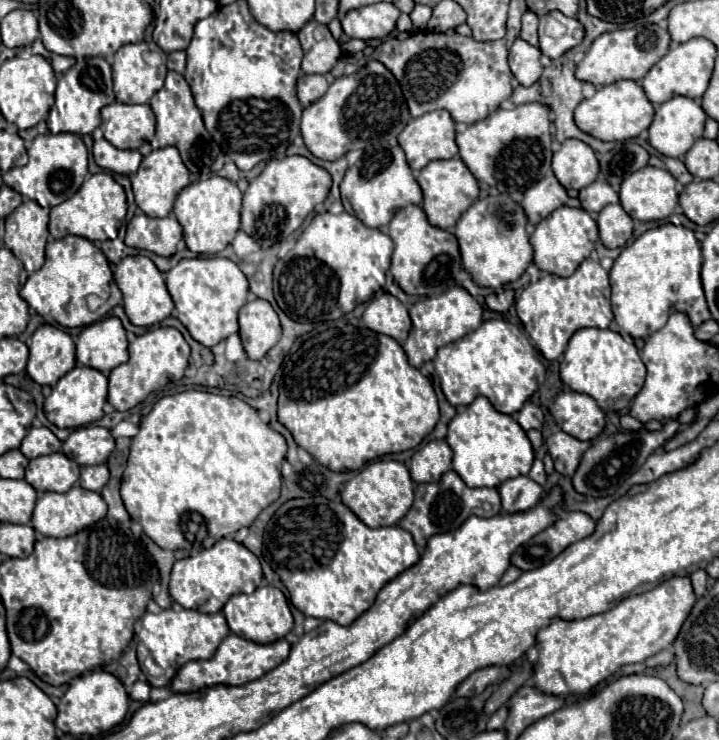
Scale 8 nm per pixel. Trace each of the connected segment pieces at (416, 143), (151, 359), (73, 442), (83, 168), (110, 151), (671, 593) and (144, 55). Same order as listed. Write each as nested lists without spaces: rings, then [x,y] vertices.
[[[437,109],[411,119],[399,133],[399,145],[407,155],[407,163],[413,171],[423,169],[433,159],[453,159],[459,149],[455,143],[451,113]]]
[[[157,327],[139,335],[129,343],[129,361],[115,367],[109,375],[109,403],[117,411],[127,411],[139,405],[151,391],[165,387],[173,379],[181,379],[189,363],[189,343],[175,327]]]
[[[99,425],[79,427],[63,441],[63,453],[79,465],[105,463],[115,449],[115,439],[109,429]]]
[[[75,133],[37,135],[33,145],[29,147],[29,163],[25,167],[3,173],[3,181],[11,189],[37,201],[41,207],[49,209],[67,201],[71,195],[77,193],[77,189],[81,187],[87,175],[87,161],[89,161],[89,153],[79,135]]]
[[[105,139],[95,141],[93,157],[99,167],[113,171],[113,173],[123,173],[123,175],[135,173],[141,165],[141,159],[143,159],[143,155],[139,151],[121,151]]]
[[[675,577],[643,595],[623,599],[607,613],[577,621],[553,619],[537,635],[539,657],[533,665],[533,687],[557,697],[589,693],[623,665],[643,663],[647,657],[671,647],[693,603],[695,593],[689,577]]]
[[[129,43],[123,45],[111,63],[113,69],[113,87],[115,87],[115,95],[117,101],[121,103],[147,103],[151,99],[151,95],[155,95],[155,91],[159,91],[159,87],[163,87],[163,79],[167,75],[167,53],[157,47],[155,43]]]

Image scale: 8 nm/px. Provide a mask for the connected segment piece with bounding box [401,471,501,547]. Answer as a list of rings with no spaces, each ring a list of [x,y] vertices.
[[[447,471],[439,483],[423,483],[417,485],[415,491],[415,501],[409,509],[409,513],[401,519],[401,527],[413,535],[415,545],[425,547],[427,539],[431,535],[443,533],[443,531],[453,531],[467,519],[467,515],[479,515],[479,517],[491,517],[501,511],[501,499],[497,489],[471,489],[463,483],[463,479],[455,471]]]

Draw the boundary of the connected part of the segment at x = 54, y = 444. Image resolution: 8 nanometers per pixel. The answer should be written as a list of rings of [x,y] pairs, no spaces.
[[[33,427],[23,439],[19,449],[27,459],[35,459],[41,455],[51,455],[55,451],[61,451],[61,441],[47,427],[37,427],[37,429]]]

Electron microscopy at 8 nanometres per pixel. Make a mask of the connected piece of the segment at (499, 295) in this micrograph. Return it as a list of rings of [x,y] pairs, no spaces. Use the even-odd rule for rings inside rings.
[[[501,289],[501,291],[493,291],[491,295],[485,297],[487,301],[487,307],[492,311],[505,313],[513,305],[513,289]]]

